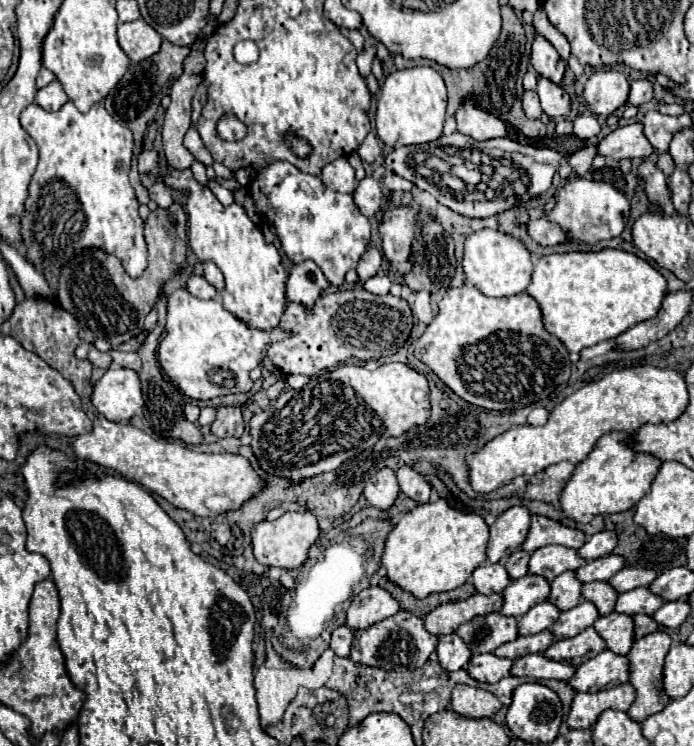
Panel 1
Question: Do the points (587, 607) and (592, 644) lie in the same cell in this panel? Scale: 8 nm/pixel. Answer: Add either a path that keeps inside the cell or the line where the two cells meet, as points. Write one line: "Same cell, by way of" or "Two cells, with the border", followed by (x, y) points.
Two cells, with the border (555, 639), (567, 640), (568, 638), (574, 638), (574, 636), (578, 636), (578, 634), (586, 630), (586, 628), (593, 627)

